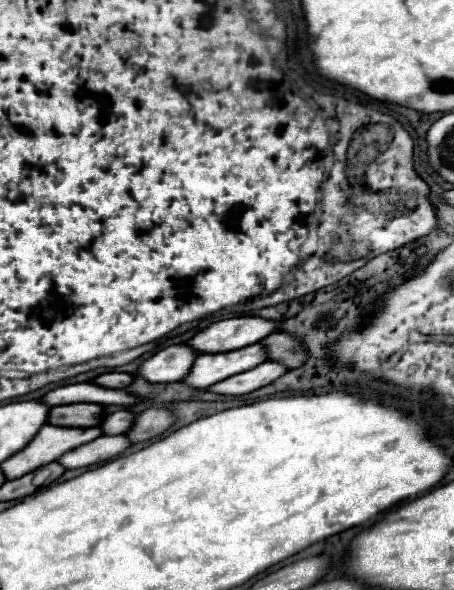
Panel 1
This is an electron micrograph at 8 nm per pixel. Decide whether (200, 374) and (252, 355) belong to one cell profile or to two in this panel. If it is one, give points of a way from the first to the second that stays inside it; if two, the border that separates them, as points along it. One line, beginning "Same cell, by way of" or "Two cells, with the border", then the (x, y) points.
Same cell, by way of (225, 371)

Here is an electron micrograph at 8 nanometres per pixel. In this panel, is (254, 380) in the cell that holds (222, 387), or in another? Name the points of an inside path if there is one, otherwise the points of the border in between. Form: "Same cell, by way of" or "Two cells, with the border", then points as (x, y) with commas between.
Same cell, by way of (246, 386)

